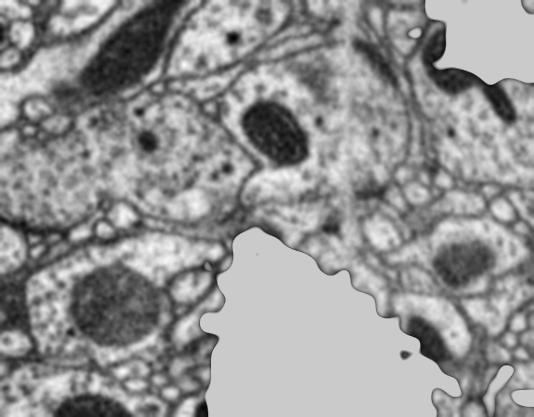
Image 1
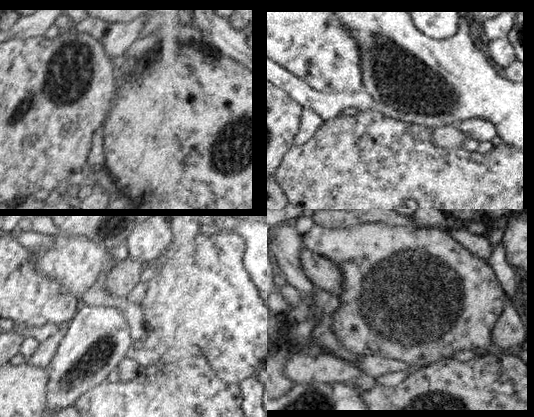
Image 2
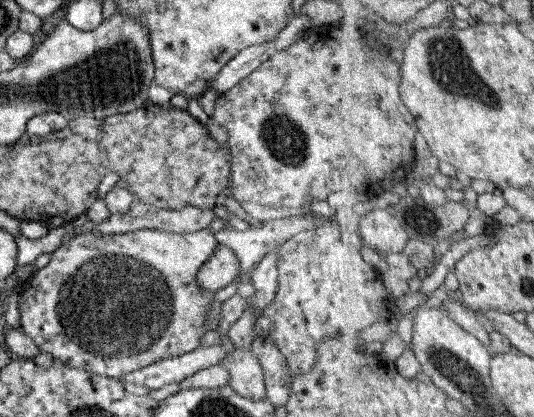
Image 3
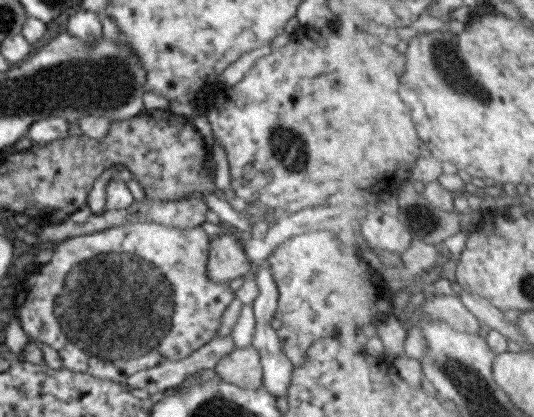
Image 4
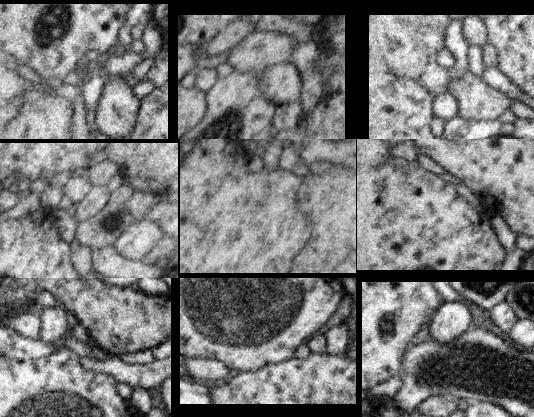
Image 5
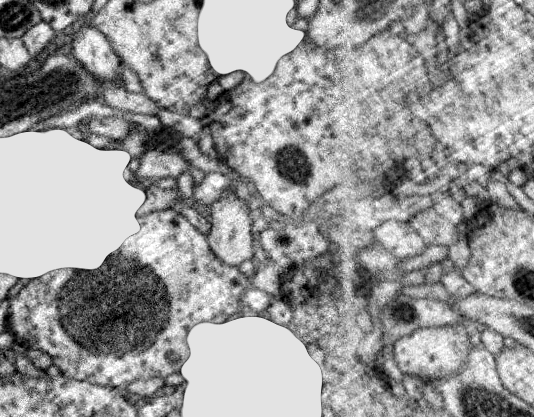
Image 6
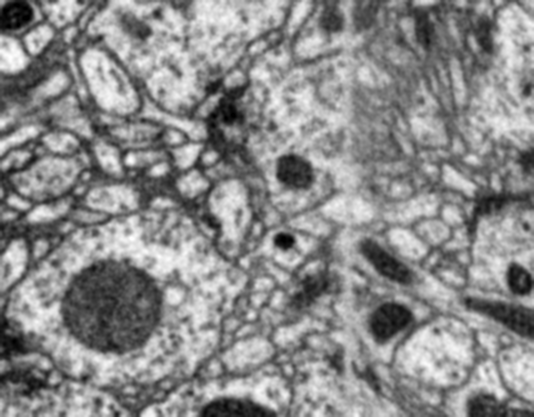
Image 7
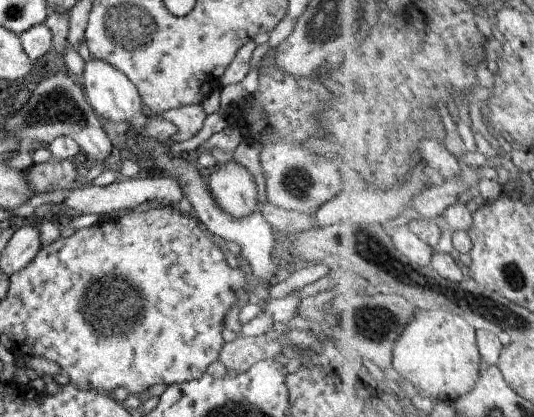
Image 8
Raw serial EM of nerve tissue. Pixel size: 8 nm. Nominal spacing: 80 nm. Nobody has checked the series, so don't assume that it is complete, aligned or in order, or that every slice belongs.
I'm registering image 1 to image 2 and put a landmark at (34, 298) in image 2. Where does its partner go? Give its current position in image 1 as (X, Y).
(498, 291)

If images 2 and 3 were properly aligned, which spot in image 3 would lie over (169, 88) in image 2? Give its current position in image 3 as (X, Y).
(348, 78)

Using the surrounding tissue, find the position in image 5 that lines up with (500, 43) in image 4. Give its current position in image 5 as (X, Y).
(213, 176)

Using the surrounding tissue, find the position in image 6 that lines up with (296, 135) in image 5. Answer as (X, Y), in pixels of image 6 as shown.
(404, 398)

